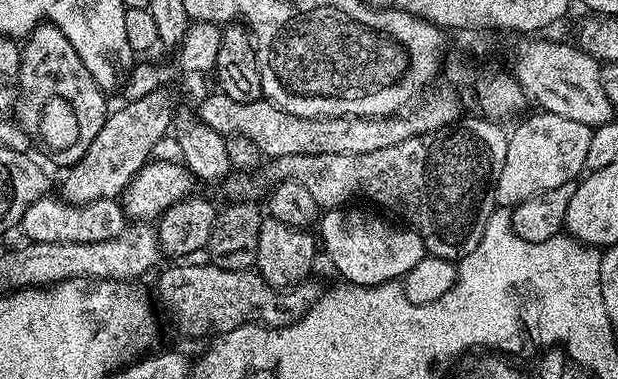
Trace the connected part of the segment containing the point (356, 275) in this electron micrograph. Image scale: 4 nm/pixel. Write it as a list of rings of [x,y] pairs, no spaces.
[[[339,207],[328,209],[321,214],[322,237],[320,233],[320,245],[324,248],[325,256],[330,258],[333,272],[342,276],[343,282],[351,285],[387,285],[389,281],[398,281],[420,259],[428,254],[426,244],[420,239],[420,235],[405,224],[393,225],[385,221],[377,212],[365,213],[362,209],[350,209],[351,207]]]

